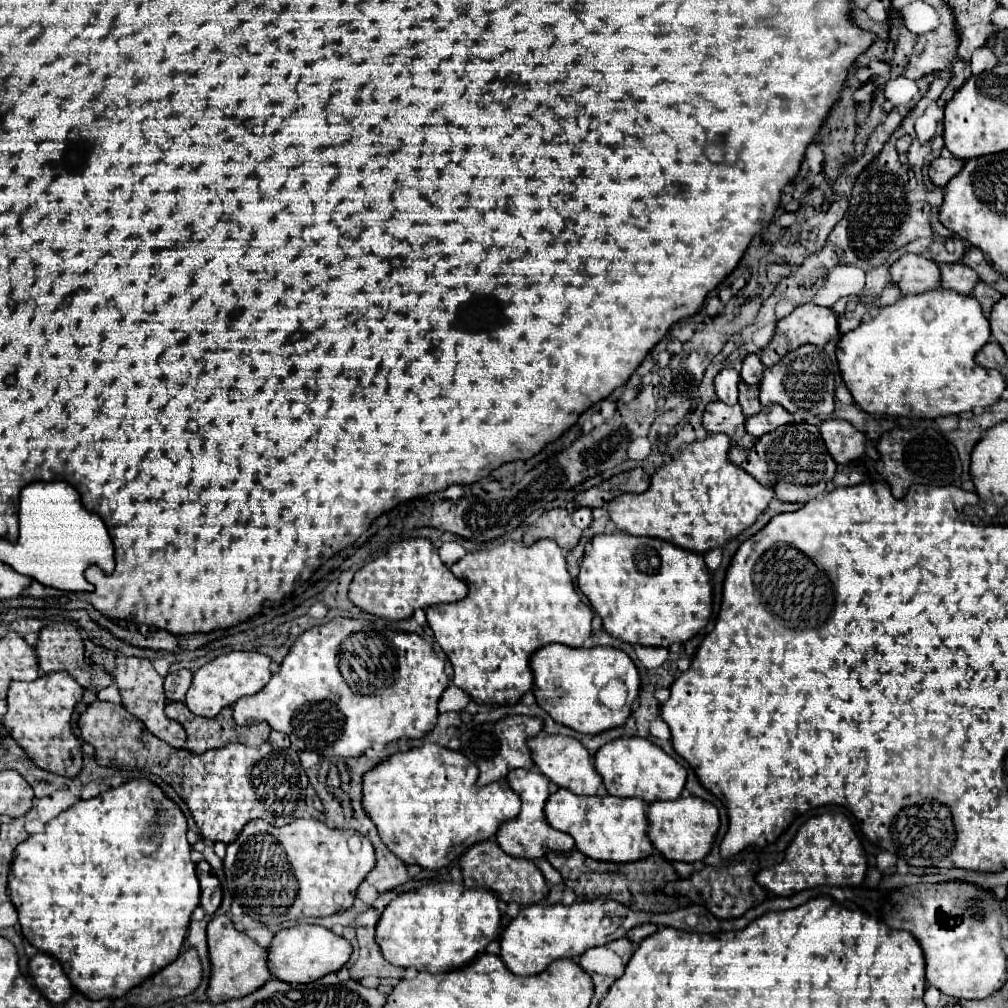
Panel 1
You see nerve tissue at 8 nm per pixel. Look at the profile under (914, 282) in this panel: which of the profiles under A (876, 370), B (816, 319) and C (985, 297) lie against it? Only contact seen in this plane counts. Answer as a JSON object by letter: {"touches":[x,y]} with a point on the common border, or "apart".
{"A":{"touches":[915,294]},"B":"apart","C":"apart"}

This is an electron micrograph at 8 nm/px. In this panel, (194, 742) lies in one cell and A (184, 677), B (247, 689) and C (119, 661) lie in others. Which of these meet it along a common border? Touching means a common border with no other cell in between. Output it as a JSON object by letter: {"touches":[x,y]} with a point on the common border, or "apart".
{"A":{"touches":[176,700]},"B":{"touches":[203,715]},"C":{"touches":[176,721]}}

